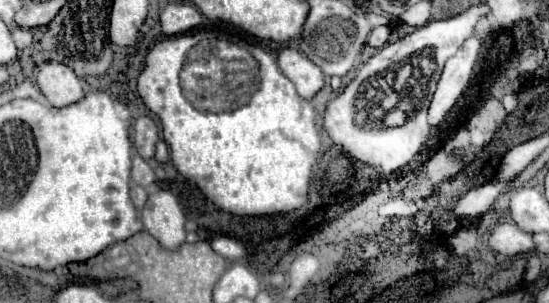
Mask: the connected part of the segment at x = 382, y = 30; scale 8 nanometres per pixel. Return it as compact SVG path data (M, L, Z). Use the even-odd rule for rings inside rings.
M376 27L376 29L372 29L372 33L370 33L370 37L368 37L368 45L372 45L372 47L382 47L386 41L388 41L388 35L390 35L390 27Z

